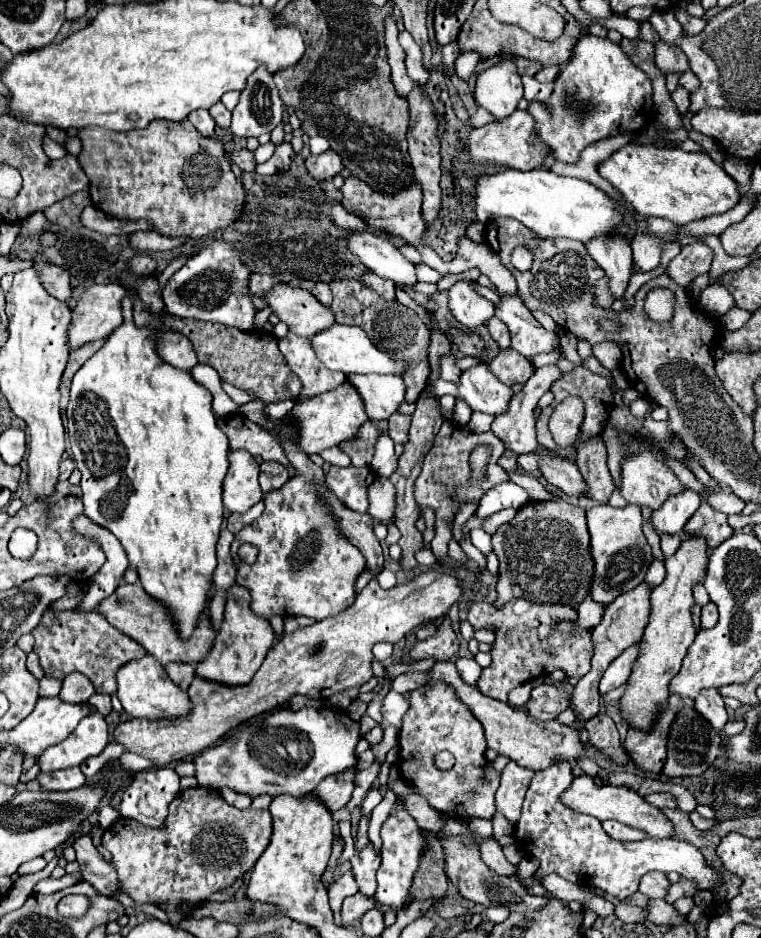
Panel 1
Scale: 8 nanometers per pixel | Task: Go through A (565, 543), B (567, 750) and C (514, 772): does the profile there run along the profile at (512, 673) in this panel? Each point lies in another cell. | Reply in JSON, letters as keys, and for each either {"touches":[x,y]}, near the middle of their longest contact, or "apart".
{"A":{"touches":[537,602]},"B":{"touches":[488,696]},"C":"apart"}

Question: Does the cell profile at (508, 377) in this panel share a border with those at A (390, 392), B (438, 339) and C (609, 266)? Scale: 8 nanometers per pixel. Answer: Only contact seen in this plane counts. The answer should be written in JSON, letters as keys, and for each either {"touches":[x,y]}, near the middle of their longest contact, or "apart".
{"A":"apart","B":"apart","C":"apart"}

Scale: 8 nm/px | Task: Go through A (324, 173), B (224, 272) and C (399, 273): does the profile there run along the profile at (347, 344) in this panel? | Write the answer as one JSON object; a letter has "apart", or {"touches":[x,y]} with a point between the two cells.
{"A":"apart","B":"apart","C":"apart"}

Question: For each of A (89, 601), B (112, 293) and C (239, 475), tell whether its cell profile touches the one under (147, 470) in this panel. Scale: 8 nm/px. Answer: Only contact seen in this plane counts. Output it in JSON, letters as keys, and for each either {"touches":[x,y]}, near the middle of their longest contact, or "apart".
{"A":{"touches":[112,533]},"B":{"touches":[121,314]},"C":{"touches":[224,478]}}

